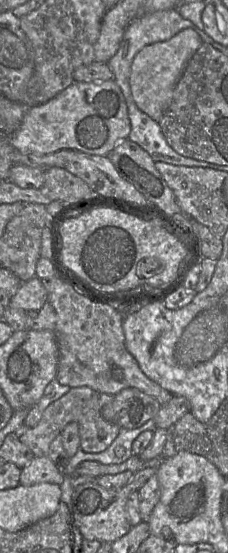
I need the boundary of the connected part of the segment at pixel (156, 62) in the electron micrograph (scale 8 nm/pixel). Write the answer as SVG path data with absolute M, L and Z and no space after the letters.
M185 28L172 38L143 47L131 65L130 87L138 108L158 122L170 106L174 89L189 60L203 43L200 35L192 28Z

